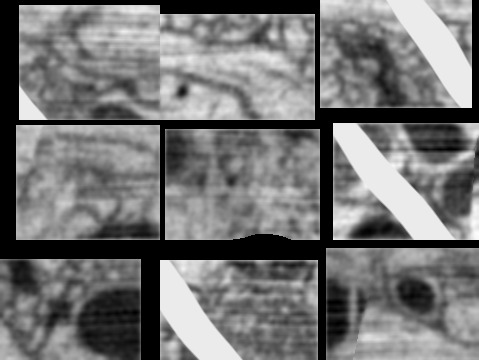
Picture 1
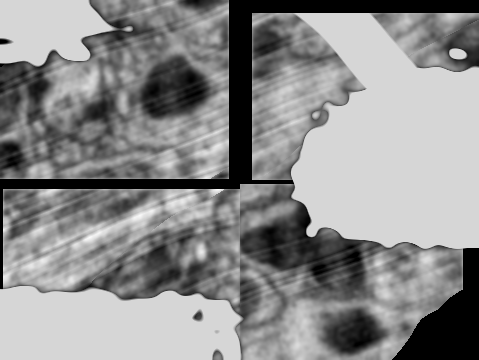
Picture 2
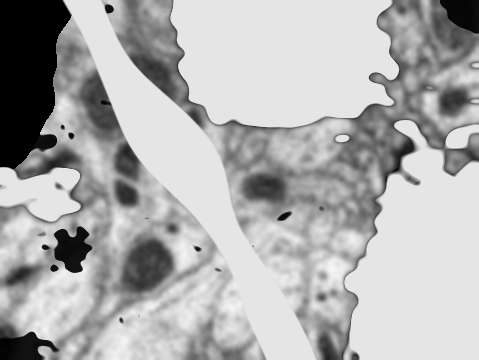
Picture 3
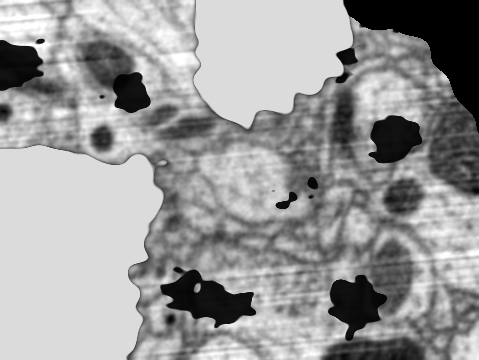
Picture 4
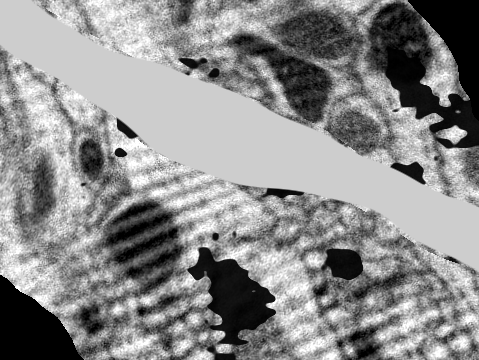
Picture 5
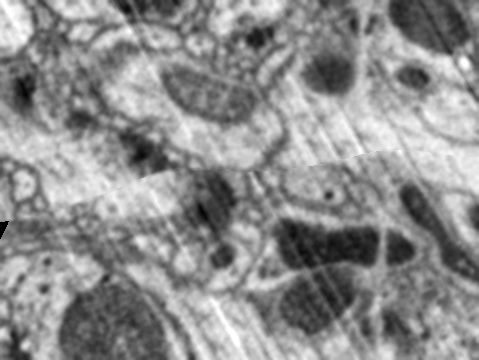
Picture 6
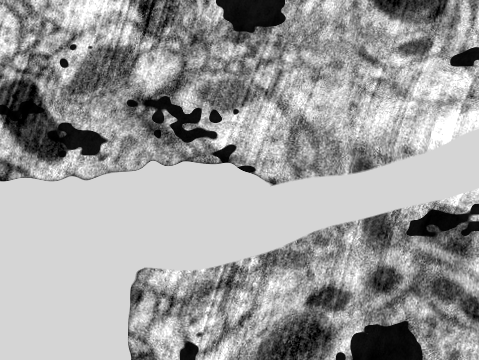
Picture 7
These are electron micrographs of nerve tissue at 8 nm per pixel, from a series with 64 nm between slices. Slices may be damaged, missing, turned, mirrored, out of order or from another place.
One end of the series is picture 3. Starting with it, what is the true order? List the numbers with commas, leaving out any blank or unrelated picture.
3, 4, 7, 6, 2, 5, 1

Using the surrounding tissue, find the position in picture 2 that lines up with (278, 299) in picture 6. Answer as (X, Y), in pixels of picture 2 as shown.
(316, 288)

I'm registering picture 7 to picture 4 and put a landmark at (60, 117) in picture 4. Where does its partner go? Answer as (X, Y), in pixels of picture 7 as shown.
(421, 306)

